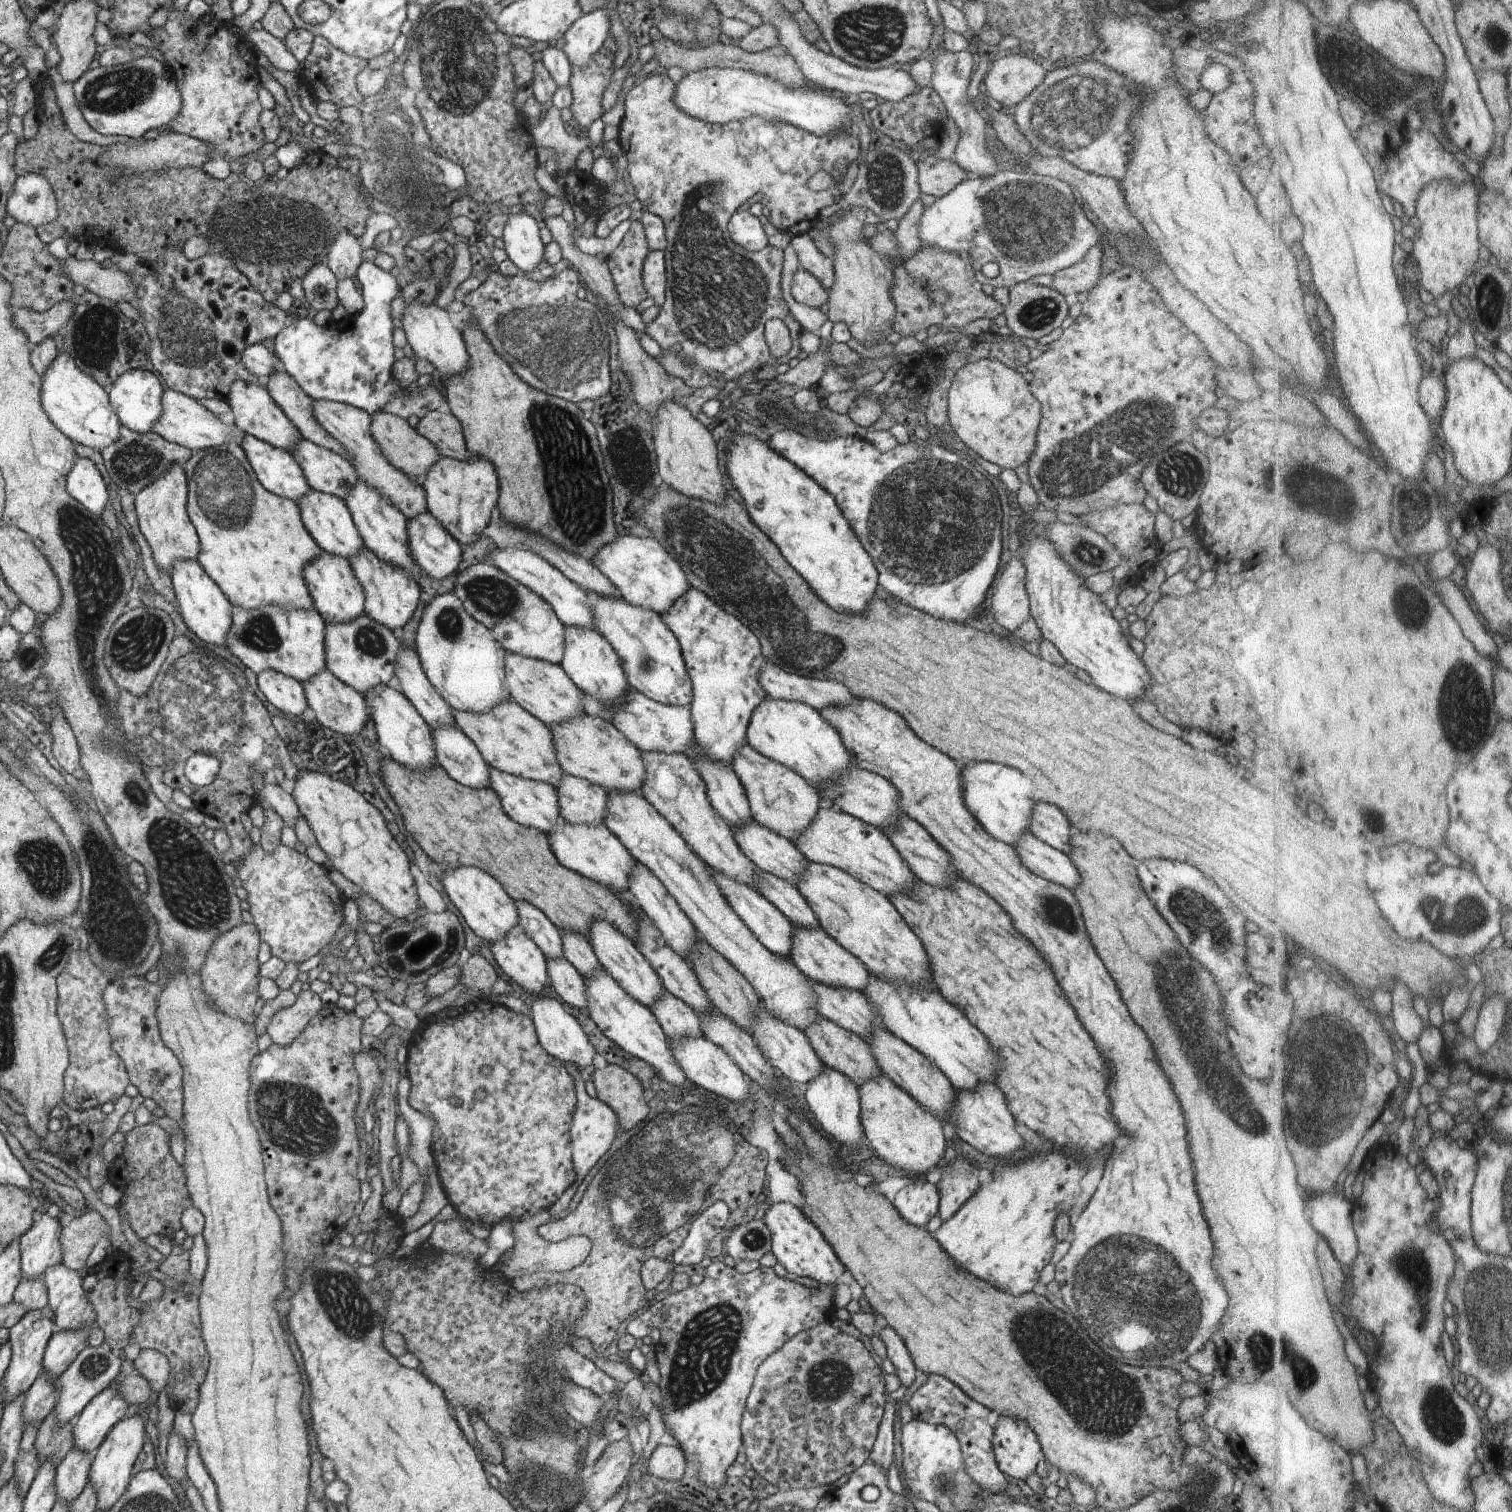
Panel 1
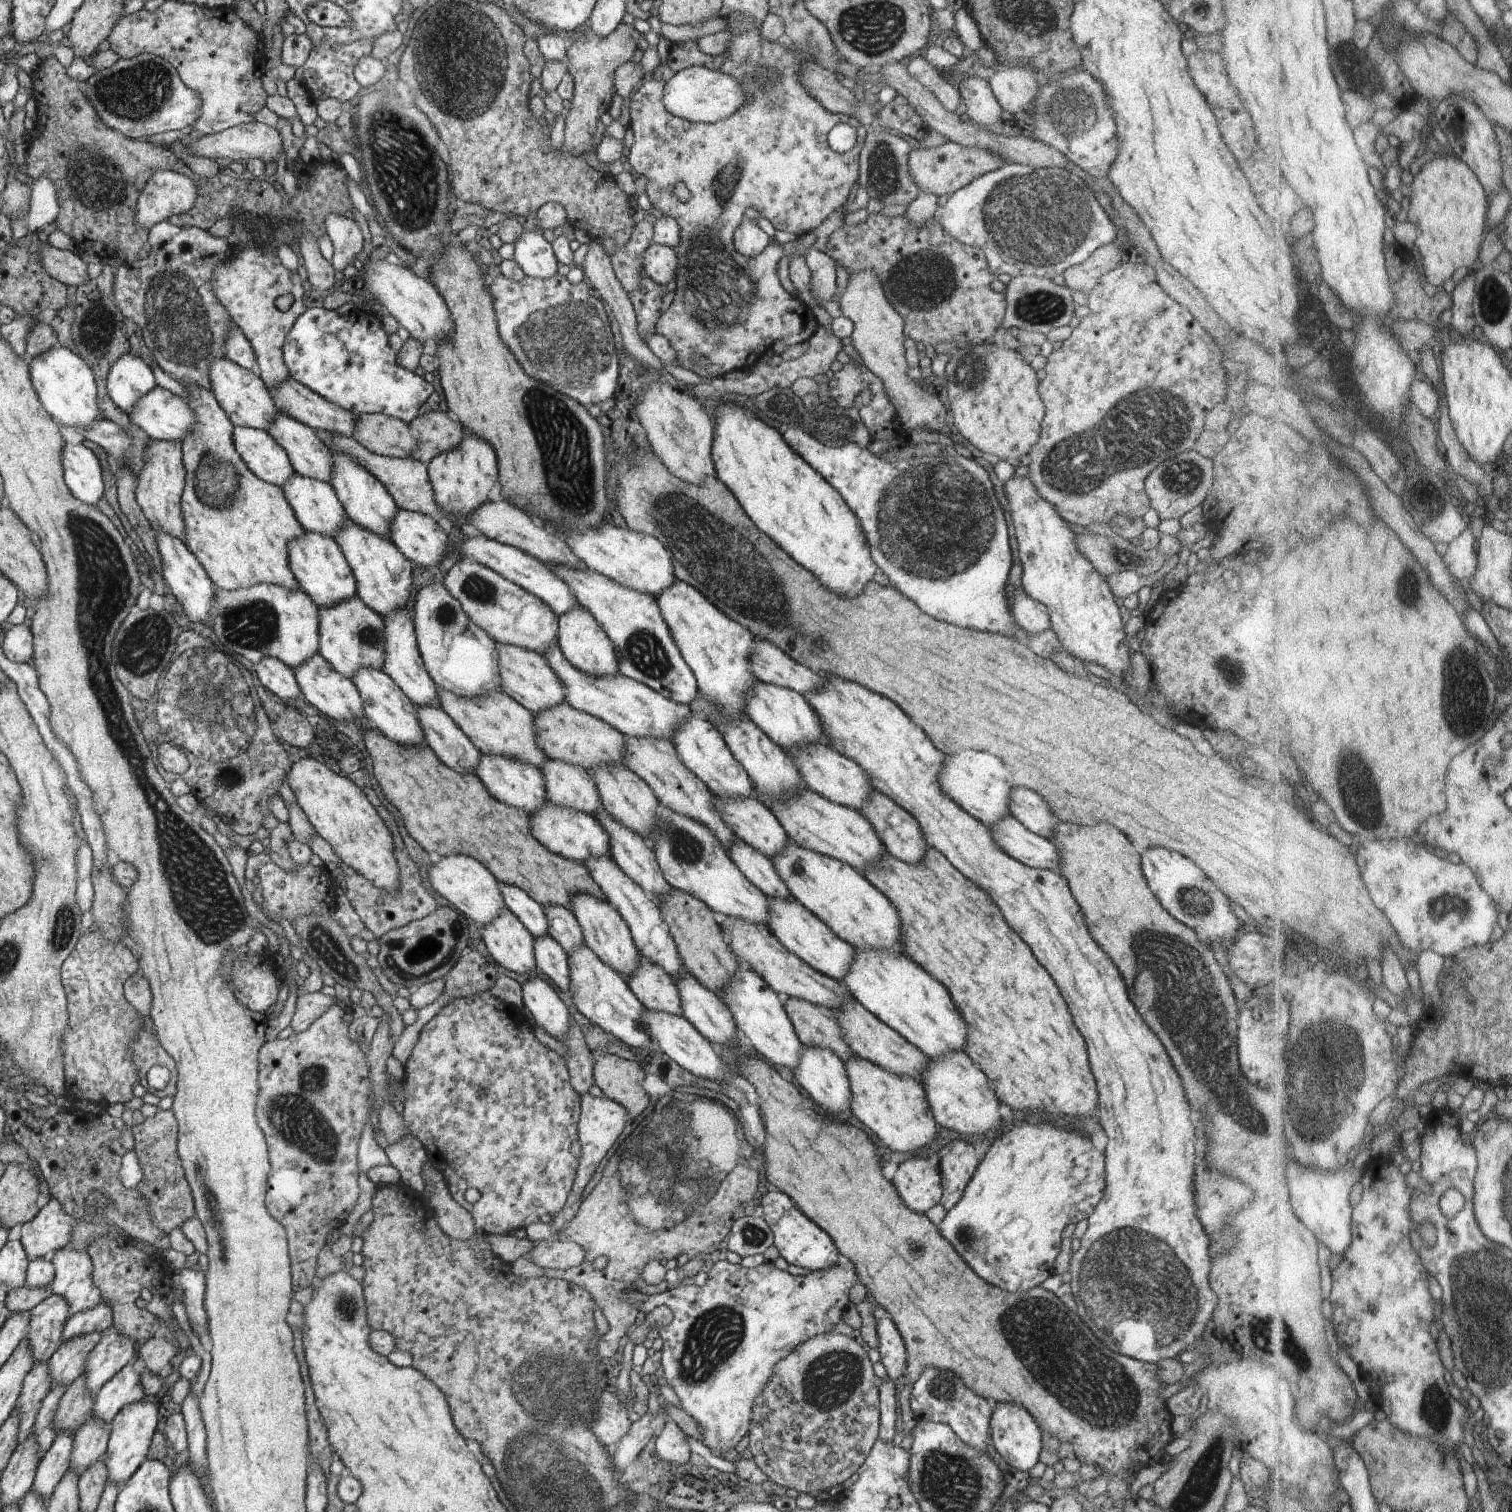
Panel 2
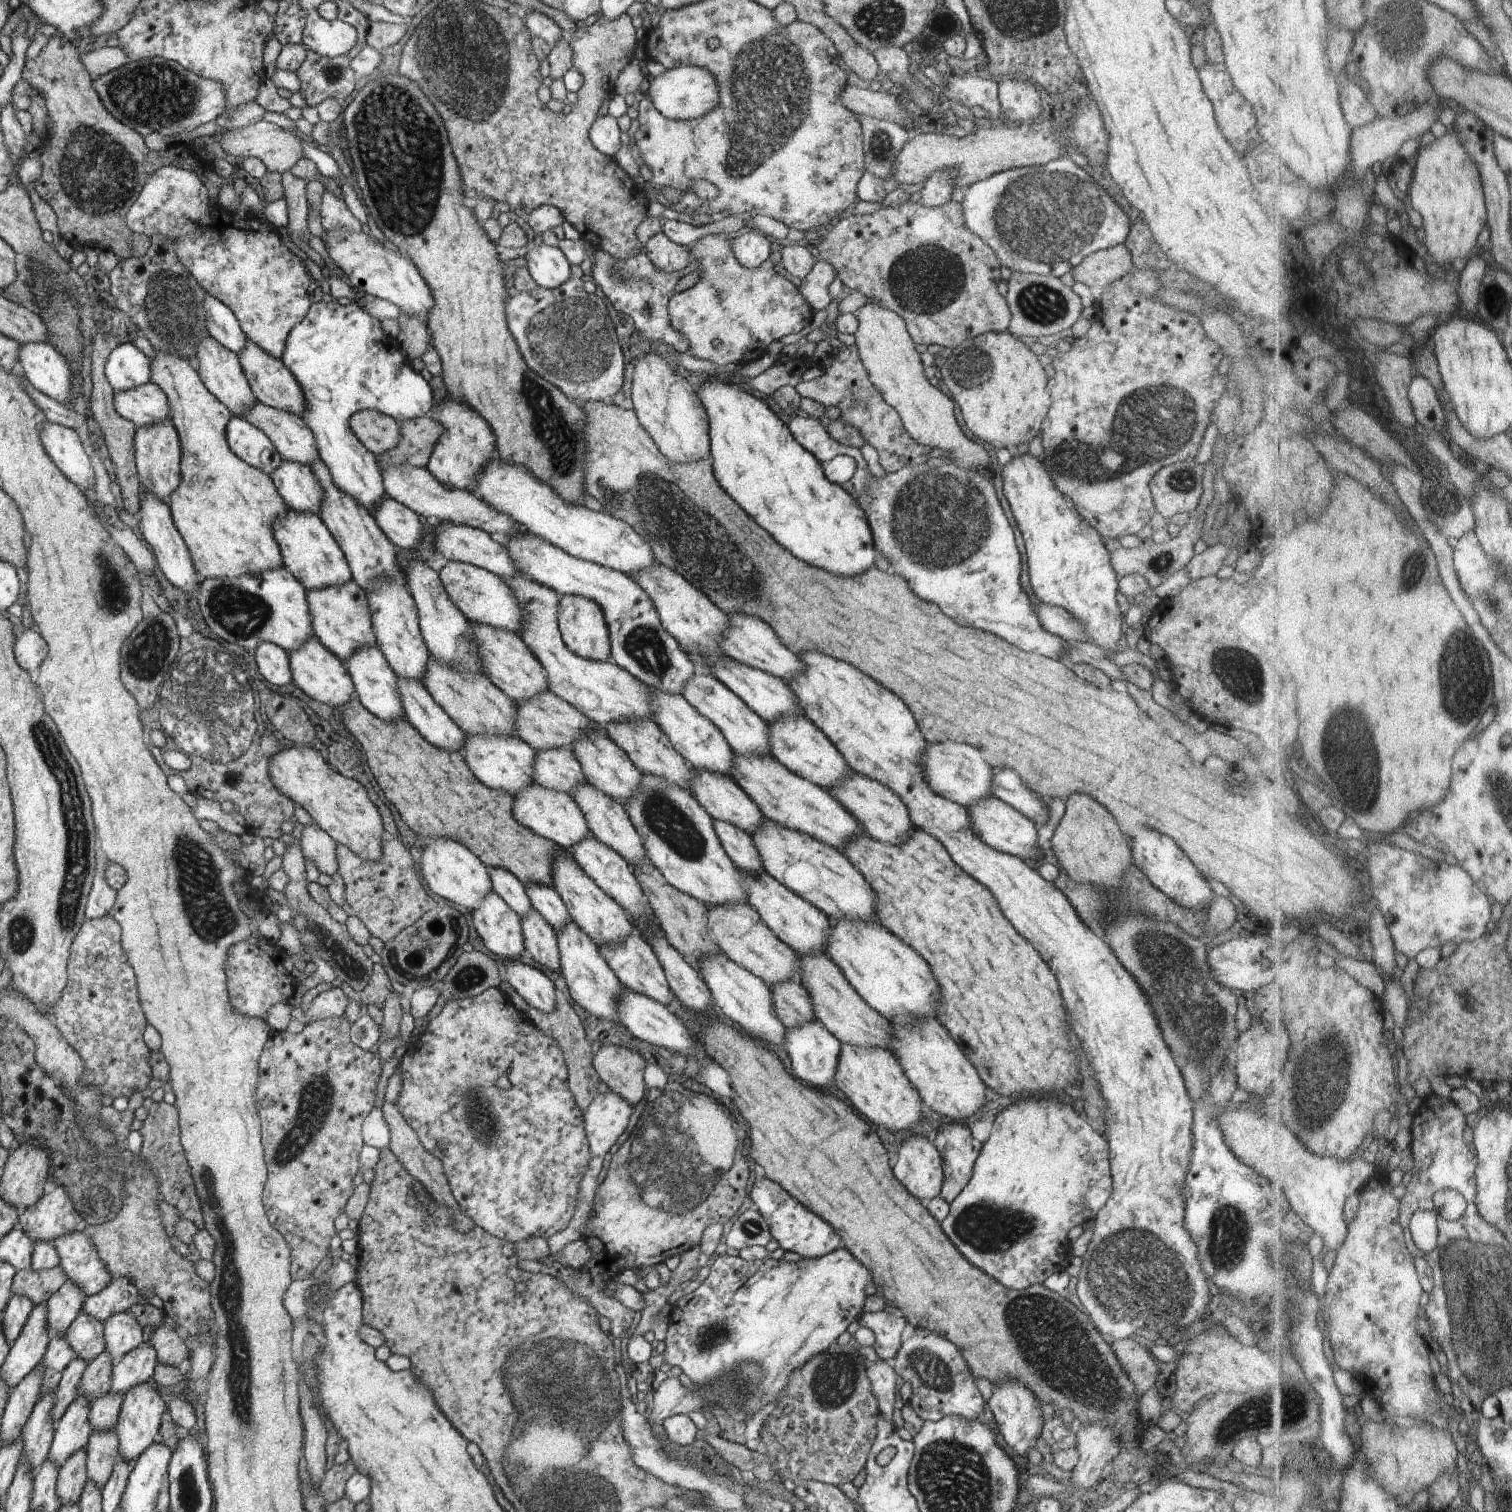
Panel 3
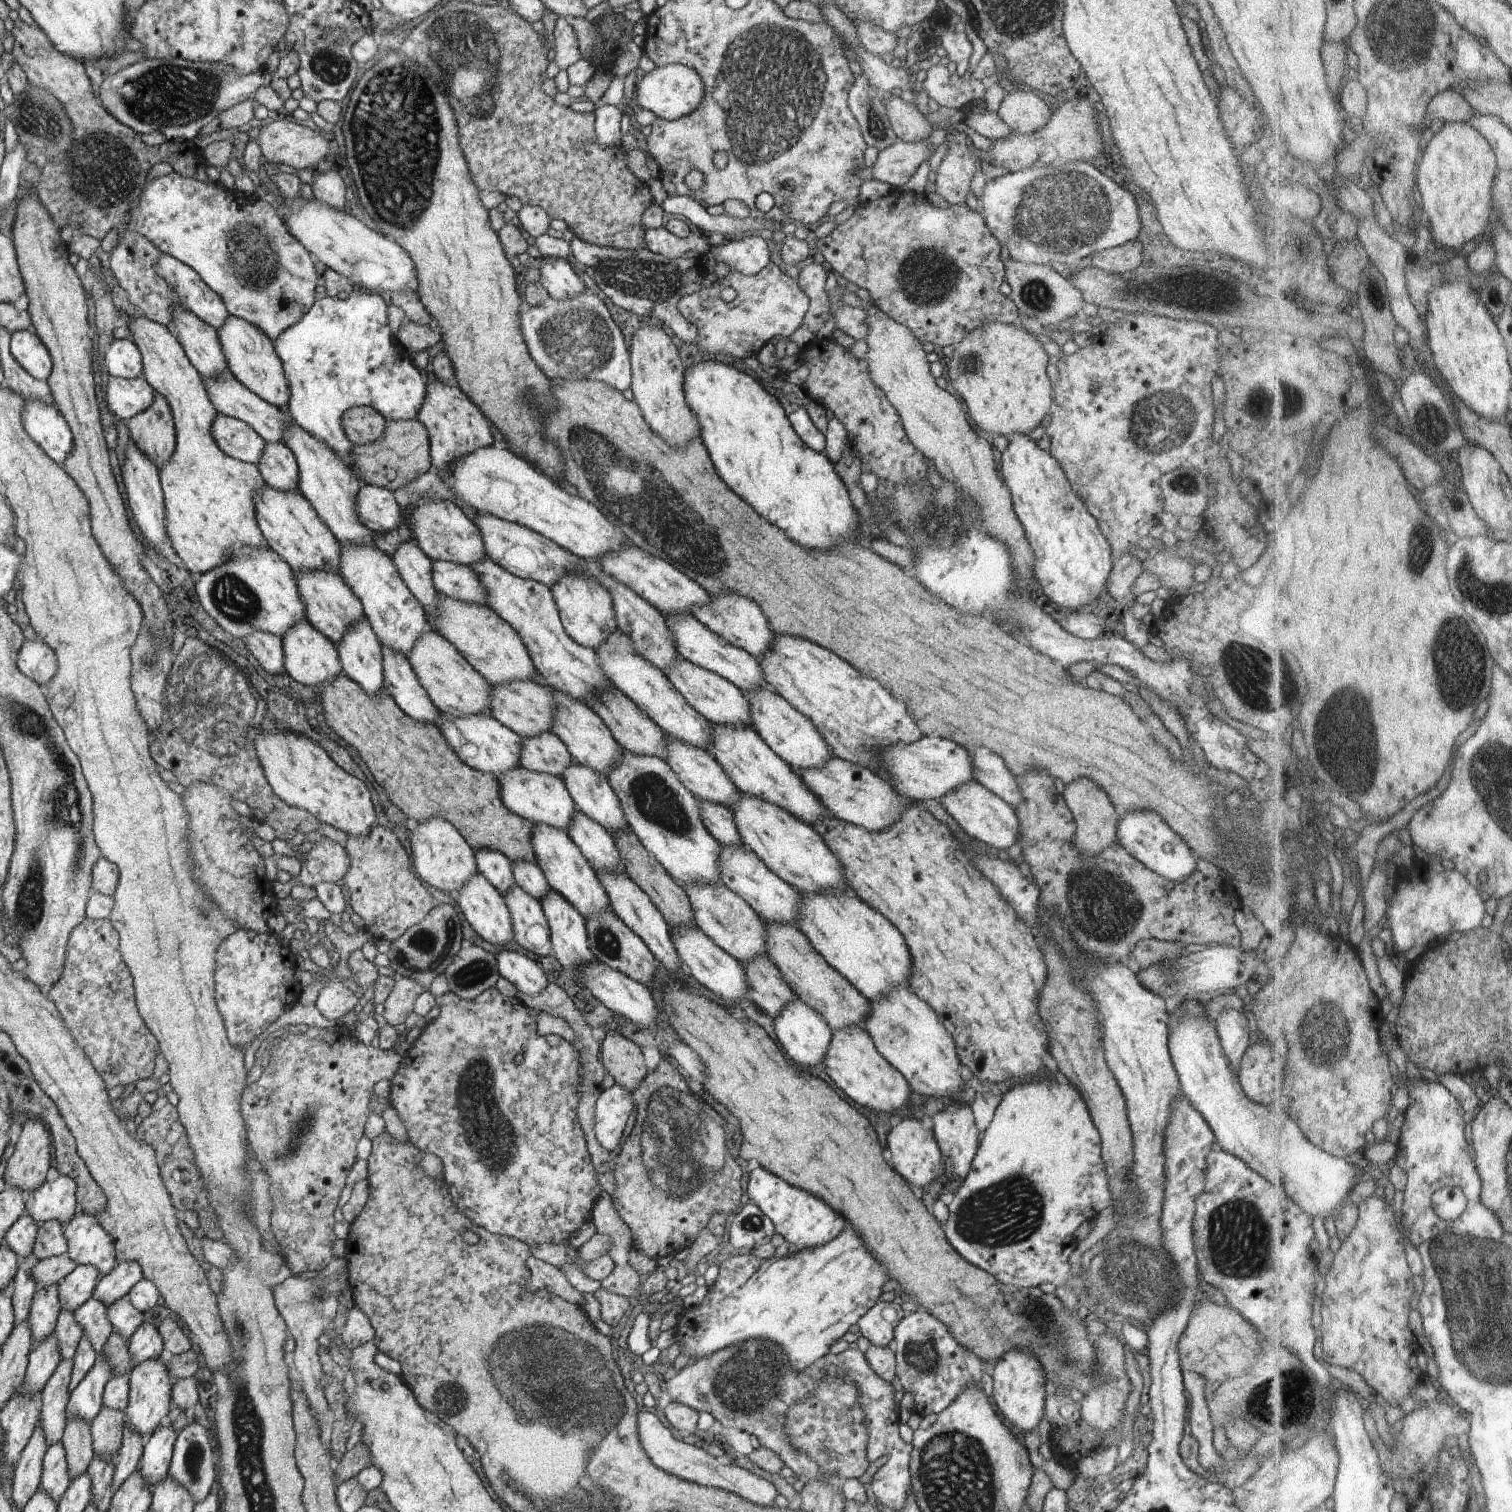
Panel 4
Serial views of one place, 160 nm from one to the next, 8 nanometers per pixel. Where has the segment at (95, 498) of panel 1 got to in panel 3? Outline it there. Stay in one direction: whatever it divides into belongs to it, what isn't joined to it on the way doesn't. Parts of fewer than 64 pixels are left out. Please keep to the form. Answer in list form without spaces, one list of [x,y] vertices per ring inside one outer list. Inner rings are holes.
[[[46,420],[39,435],[54,464],[79,489],[94,488],[95,476],[90,458],[74,429]]]

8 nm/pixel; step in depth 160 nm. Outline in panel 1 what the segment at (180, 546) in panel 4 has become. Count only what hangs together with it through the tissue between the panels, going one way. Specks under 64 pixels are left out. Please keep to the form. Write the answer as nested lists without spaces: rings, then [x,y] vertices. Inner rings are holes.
[[[230,441],[206,450],[193,451],[184,464],[188,477],[188,513],[201,541],[197,561],[233,605],[255,609],[266,605],[282,605],[295,609],[309,609],[313,597],[305,583],[304,570],[322,550],[310,536],[302,522],[301,509],[296,502],[270,492],[257,479],[248,457],[238,443]]]

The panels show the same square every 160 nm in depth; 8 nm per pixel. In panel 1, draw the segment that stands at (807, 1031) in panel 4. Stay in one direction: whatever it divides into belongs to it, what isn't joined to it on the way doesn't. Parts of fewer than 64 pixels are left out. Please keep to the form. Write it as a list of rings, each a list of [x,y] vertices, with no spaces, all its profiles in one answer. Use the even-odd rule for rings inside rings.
[[[824,1066],[824,1068],[802,1087],[810,1112],[814,1114],[816,1122],[826,1130],[830,1136],[834,1136],[840,1144],[850,1147],[859,1147],[866,1144],[865,1132],[861,1125],[861,1104],[859,1088],[849,1076]]]

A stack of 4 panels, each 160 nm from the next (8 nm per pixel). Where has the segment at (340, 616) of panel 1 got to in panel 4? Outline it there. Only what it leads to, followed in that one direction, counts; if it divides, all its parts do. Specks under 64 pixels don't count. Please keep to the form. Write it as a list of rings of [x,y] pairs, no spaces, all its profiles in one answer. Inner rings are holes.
[[[268,484],[254,491],[257,523],[267,546],[274,549],[294,572],[304,569],[339,574],[341,549],[337,537],[300,490],[283,491]]]

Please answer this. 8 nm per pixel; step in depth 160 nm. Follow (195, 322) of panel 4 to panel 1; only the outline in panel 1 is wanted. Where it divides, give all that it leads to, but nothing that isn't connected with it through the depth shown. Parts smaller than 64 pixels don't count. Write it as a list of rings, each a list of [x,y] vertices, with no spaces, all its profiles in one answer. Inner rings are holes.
[[[235,380],[232,384],[225,402],[231,408],[229,419],[235,426],[246,435],[258,437],[260,440],[289,450],[295,447],[298,439],[301,439],[301,432],[293,423],[285,411],[270,396],[266,384],[248,383],[243,380]]]

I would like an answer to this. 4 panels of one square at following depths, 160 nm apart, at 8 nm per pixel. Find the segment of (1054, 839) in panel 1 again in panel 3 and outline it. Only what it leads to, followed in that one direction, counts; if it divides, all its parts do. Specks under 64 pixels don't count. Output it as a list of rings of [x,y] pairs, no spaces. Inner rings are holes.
[[[1008,767],[994,768],[991,794],[998,797],[1040,828],[1048,820],[1044,802],[1032,792],[1016,771]]]

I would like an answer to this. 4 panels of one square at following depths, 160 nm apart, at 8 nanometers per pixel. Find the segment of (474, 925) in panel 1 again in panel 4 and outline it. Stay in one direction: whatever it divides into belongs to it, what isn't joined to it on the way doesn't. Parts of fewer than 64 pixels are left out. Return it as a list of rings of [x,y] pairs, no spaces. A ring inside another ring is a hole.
[[[442,817],[419,822],[416,828],[411,830],[410,848],[418,876],[444,892],[457,892],[477,872],[474,849],[458,830]]]

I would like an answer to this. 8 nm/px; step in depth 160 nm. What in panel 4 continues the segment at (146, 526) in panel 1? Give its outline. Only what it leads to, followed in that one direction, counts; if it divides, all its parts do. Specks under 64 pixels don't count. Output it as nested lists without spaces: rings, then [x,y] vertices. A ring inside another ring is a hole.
[[[154,391],[153,403],[129,420],[132,442],[146,453],[158,468],[163,467],[176,450],[177,429],[166,397]]]

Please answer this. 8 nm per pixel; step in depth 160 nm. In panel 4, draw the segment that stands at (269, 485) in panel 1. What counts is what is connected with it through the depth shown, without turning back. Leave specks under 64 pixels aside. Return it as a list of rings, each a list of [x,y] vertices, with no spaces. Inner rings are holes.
[[[218,413],[212,435],[221,449],[235,459],[257,465],[264,454],[265,439],[246,421]]]

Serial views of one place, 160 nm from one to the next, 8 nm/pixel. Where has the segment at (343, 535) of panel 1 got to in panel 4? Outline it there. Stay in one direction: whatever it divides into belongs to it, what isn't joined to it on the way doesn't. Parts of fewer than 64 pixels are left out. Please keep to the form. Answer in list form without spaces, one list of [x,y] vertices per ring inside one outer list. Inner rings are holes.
[[[267,442],[257,467],[266,484],[283,491],[298,491],[300,469],[296,454],[284,443]]]

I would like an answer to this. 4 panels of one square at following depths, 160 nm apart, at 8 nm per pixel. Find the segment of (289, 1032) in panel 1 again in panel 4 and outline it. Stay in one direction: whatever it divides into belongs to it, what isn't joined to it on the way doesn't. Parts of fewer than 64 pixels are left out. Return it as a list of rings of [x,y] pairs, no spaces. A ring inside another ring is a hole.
[[[335,977],[325,982],[319,991],[316,1008],[328,1020],[339,1021],[344,1014],[351,1012],[358,1003],[360,995],[348,989]]]

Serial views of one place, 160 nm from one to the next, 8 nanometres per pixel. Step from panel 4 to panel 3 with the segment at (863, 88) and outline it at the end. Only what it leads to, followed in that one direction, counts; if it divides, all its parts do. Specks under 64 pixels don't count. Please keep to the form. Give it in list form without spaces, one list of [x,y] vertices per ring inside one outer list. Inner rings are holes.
[[[858,115],[862,125],[865,167],[868,172],[882,178],[885,188],[904,188],[909,197],[918,192],[920,185],[902,185],[893,178],[893,164],[904,143],[910,138],[907,130],[890,121],[883,121],[872,115]]]

